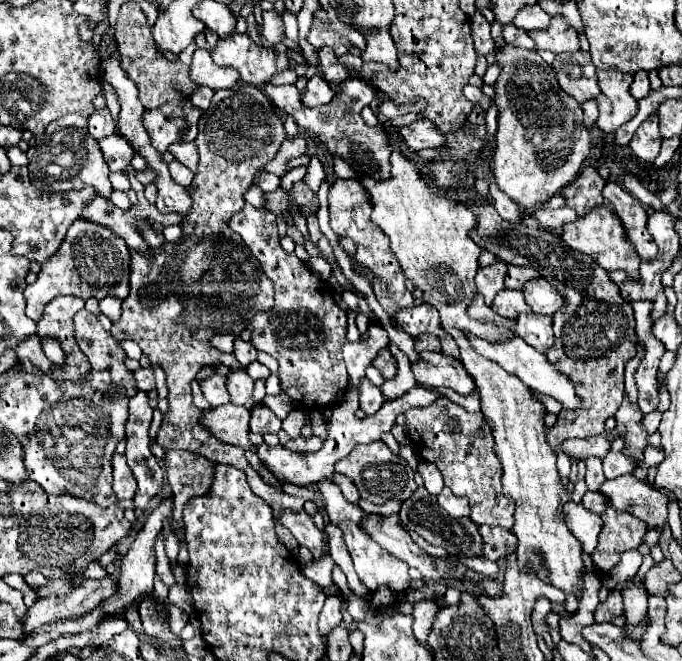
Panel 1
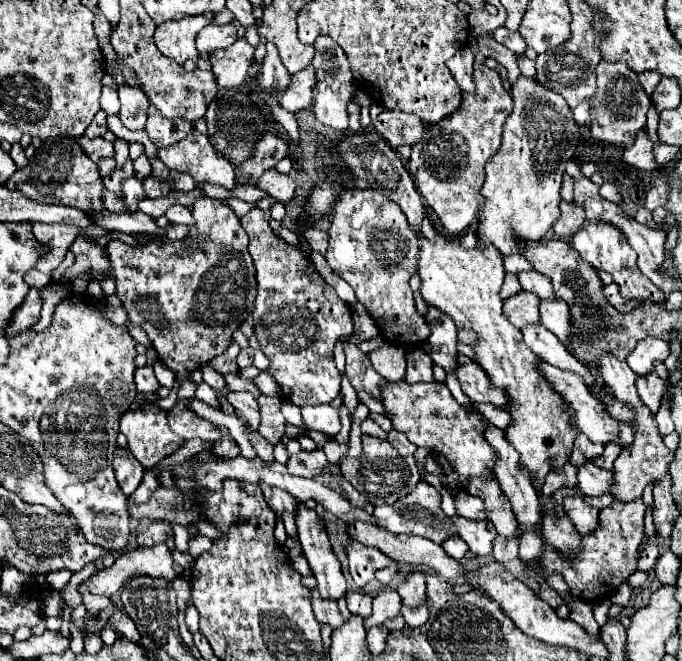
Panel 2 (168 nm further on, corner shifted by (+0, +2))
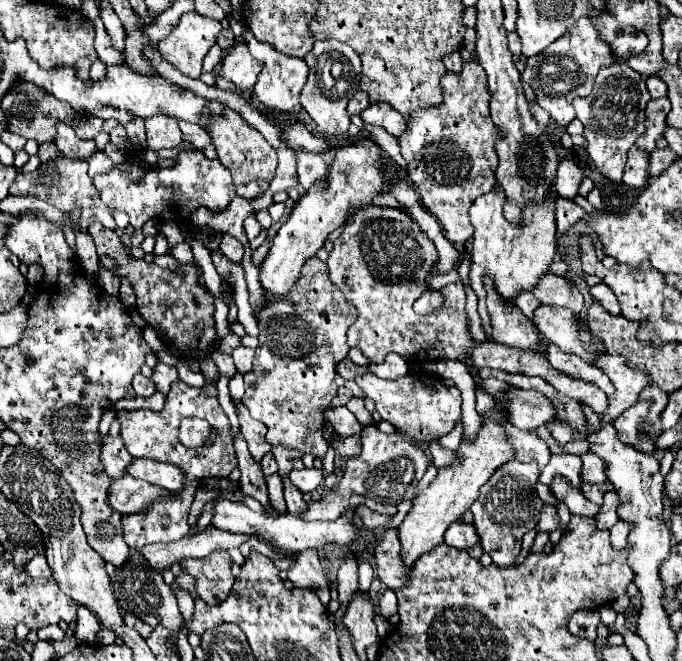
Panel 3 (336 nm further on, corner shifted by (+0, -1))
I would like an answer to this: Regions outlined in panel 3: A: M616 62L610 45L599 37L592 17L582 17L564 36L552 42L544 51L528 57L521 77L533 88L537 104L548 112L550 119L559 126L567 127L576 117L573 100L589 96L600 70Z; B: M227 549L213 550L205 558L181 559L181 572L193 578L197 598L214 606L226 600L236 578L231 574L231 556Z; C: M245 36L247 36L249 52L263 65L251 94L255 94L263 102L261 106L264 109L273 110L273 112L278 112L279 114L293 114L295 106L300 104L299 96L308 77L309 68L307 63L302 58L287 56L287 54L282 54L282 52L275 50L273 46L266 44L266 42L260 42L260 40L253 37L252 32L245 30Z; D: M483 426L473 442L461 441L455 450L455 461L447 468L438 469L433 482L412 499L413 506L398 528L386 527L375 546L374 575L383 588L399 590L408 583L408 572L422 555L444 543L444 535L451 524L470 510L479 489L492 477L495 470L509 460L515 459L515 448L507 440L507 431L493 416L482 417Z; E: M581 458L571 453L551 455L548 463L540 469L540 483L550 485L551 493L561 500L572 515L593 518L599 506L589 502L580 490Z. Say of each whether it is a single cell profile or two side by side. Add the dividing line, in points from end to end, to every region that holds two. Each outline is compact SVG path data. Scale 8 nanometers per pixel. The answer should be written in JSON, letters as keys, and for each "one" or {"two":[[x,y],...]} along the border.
{"A":"one","B":"one","C":"one","D":{"two":[[396,528],[400,557],[403,560],[403,564],[409,569]]},"E":{"two":[[550,484],[559,474],[571,484],[579,487]]}}

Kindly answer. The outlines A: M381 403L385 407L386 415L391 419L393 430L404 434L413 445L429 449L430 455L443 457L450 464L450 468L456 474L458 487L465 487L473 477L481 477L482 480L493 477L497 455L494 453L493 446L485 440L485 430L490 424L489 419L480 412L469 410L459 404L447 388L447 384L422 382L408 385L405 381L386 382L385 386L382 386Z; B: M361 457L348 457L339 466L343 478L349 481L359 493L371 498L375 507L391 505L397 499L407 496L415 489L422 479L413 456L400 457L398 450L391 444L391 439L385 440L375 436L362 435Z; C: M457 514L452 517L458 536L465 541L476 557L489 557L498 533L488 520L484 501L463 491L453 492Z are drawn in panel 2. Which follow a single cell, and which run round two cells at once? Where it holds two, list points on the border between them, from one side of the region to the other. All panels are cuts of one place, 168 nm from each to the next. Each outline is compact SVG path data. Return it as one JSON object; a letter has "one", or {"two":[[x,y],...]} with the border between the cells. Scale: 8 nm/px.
{"A":"one","B":"one","C":{"two":[[456,515],[473,520],[487,519]]}}

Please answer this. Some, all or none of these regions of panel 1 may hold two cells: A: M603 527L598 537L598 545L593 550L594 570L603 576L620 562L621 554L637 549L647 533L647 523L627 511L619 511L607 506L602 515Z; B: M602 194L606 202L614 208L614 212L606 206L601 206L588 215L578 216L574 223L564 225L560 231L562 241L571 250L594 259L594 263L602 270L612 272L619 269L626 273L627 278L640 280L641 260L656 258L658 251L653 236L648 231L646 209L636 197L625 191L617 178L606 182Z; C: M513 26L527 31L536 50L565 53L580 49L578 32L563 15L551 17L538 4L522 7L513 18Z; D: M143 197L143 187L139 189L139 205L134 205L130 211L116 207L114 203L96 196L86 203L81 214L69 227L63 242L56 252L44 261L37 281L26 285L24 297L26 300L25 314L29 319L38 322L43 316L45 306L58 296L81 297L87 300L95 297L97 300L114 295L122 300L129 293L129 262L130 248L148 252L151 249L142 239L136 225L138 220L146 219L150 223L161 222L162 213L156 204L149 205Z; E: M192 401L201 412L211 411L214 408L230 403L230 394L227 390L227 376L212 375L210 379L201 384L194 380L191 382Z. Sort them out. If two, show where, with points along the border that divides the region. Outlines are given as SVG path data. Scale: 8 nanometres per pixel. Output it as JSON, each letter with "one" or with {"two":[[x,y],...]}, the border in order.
{"A":"one","B":{"two":[[614,211],[624,228],[624,232],[634,246],[634,250],[641,259]]},"C":{"two":[[551,17],[546,26],[532,28],[527,31]]},"D":{"two":[[77,218],[106,226],[130,247]]},"E":{"two":[[200,384],[199,388],[202,395],[214,407]]}}

